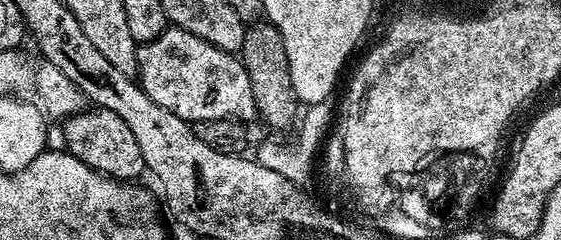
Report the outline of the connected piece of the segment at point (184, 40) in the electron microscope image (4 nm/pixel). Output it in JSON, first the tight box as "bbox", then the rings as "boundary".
{"bbox":[136,30,257,124],"boundary":[[[164,30],[153,42],[137,49],[136,64],[138,81],[146,96],[154,104],[174,112],[183,122],[236,118],[248,124],[252,117],[257,117],[256,97],[243,61],[235,53],[219,50],[190,32]]]}

